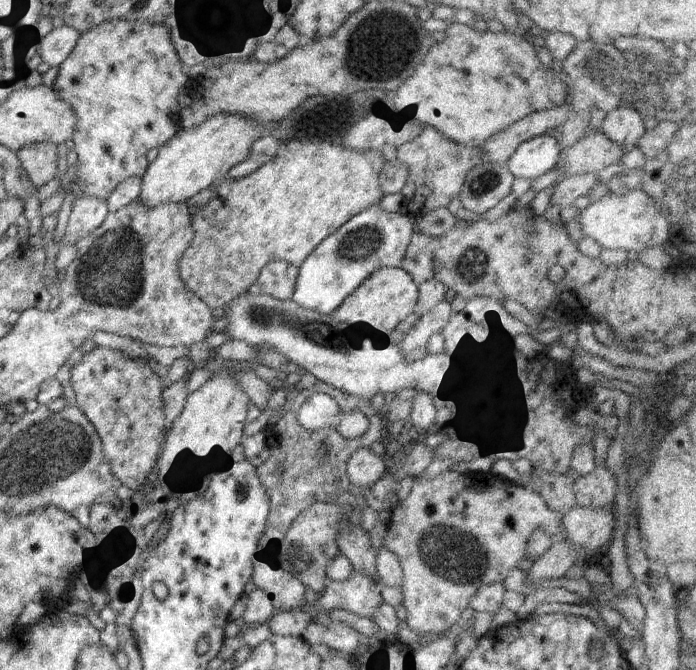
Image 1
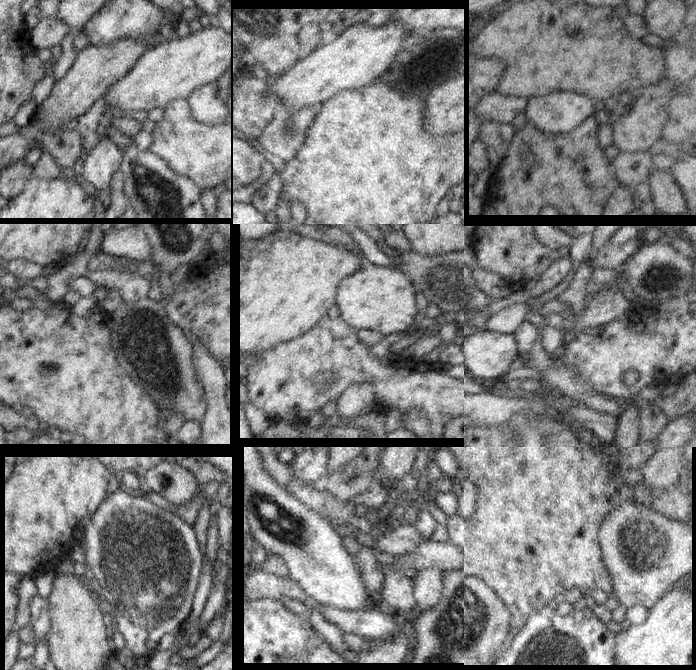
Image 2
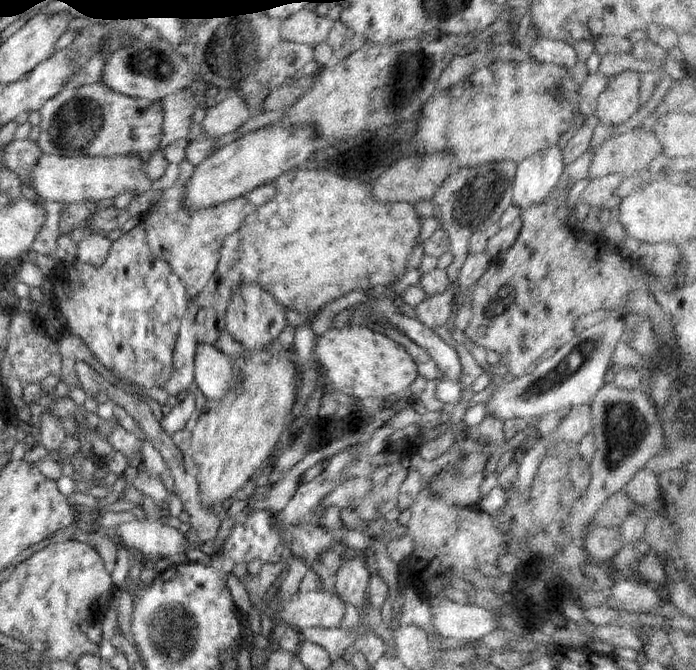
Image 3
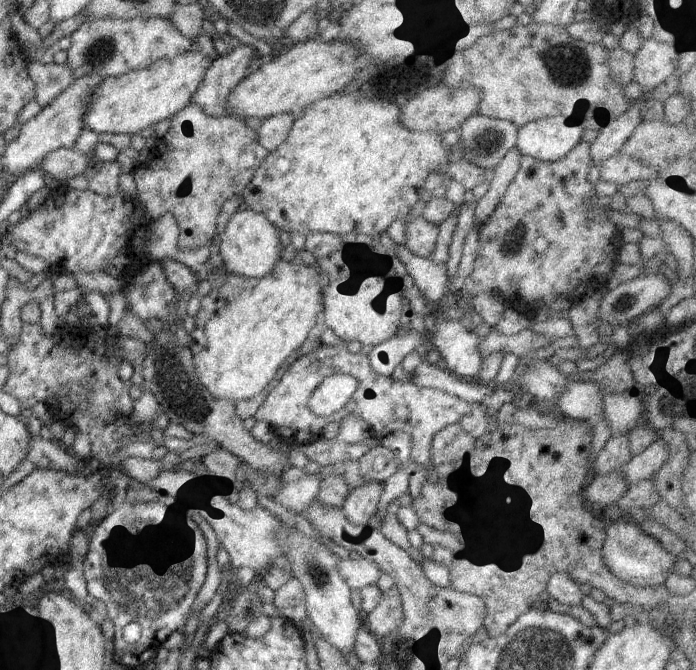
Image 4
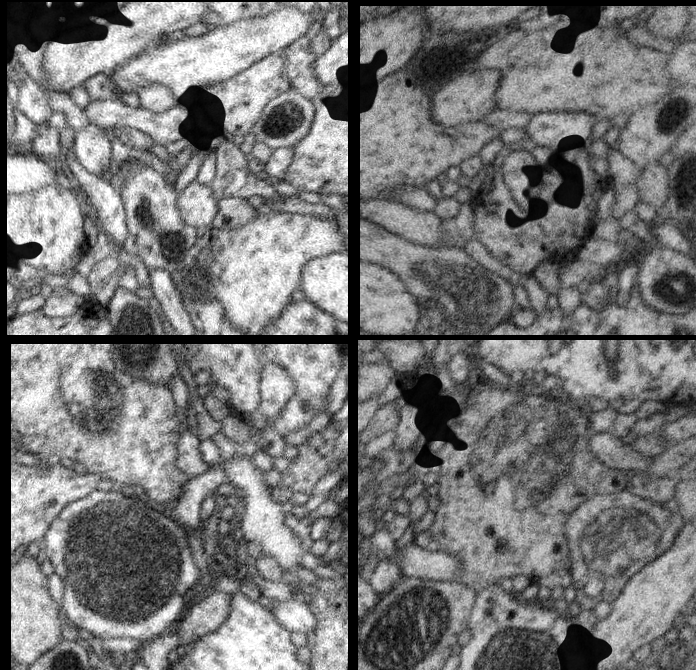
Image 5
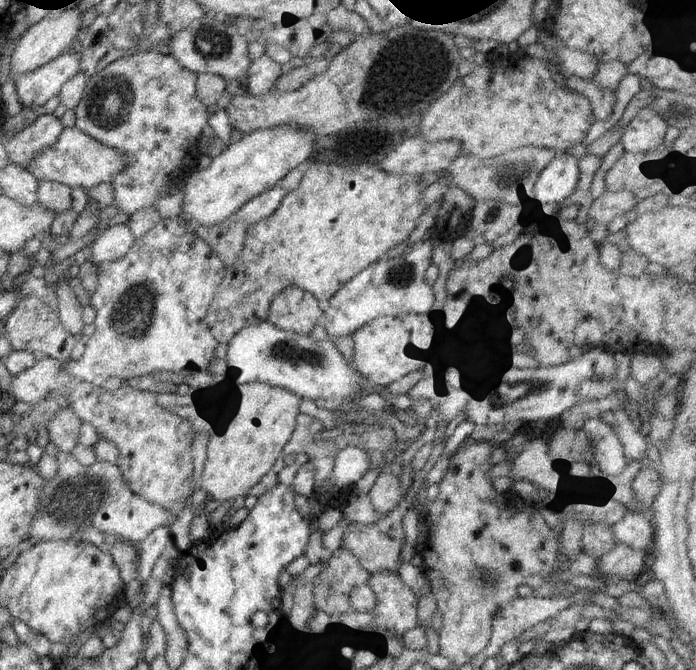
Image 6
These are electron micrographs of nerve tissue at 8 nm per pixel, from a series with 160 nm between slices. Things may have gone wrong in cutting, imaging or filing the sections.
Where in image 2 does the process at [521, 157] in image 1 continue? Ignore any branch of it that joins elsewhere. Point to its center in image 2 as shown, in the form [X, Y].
[558, 112]

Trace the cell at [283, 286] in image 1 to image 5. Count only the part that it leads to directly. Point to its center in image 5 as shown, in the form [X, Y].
[196, 204]

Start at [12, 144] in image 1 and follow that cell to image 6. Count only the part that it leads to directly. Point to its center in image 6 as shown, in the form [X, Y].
[77, 160]

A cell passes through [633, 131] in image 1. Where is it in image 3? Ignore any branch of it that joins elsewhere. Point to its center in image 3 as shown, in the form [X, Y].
[621, 100]

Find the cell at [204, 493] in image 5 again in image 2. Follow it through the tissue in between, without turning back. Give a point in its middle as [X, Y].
[176, 483]

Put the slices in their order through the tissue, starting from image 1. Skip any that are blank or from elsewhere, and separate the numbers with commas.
1, 6, 3, 4, 2, 5

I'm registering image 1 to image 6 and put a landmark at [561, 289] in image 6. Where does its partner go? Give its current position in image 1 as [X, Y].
[537, 262]

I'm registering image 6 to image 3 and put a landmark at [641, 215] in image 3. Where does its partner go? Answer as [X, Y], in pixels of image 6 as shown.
[666, 234]

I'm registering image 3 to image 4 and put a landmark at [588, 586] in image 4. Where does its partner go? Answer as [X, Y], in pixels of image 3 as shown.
[612, 630]

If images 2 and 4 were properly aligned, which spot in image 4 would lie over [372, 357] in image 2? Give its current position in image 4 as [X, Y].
[371, 368]

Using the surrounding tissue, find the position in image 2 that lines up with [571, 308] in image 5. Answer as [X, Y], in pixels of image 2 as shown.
[570, 301]

